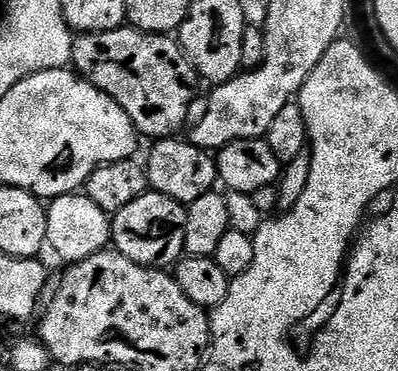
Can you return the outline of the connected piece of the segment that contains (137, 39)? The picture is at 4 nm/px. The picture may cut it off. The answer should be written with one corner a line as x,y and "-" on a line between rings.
124,26
108,32
85,32
74,37
71,46
71,58
74,71
88,80
97,90
109,94
129,114
140,137
171,138
183,128
187,115
191,112
191,103
195,100
195,87
201,84
195,68
187,61
187,55
179,47
178,39
158,32
141,32
137,28

